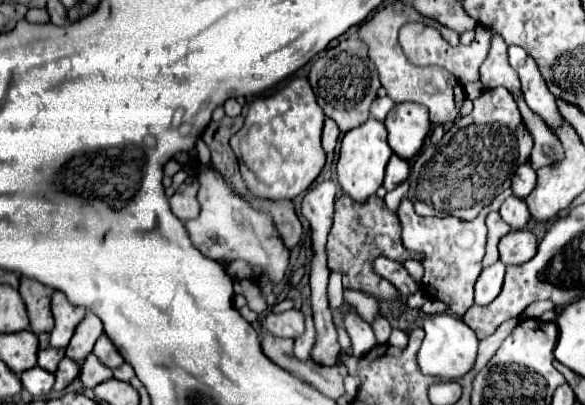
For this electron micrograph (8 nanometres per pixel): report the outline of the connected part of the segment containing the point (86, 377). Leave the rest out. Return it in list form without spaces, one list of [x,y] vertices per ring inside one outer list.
[[[90,353],[86,357],[86,361],[82,363],[82,369],[80,369],[80,381],[86,385],[86,387],[96,387],[98,383],[102,381],[108,381],[112,377],[112,369],[108,369],[106,365],[100,363],[100,359]]]

